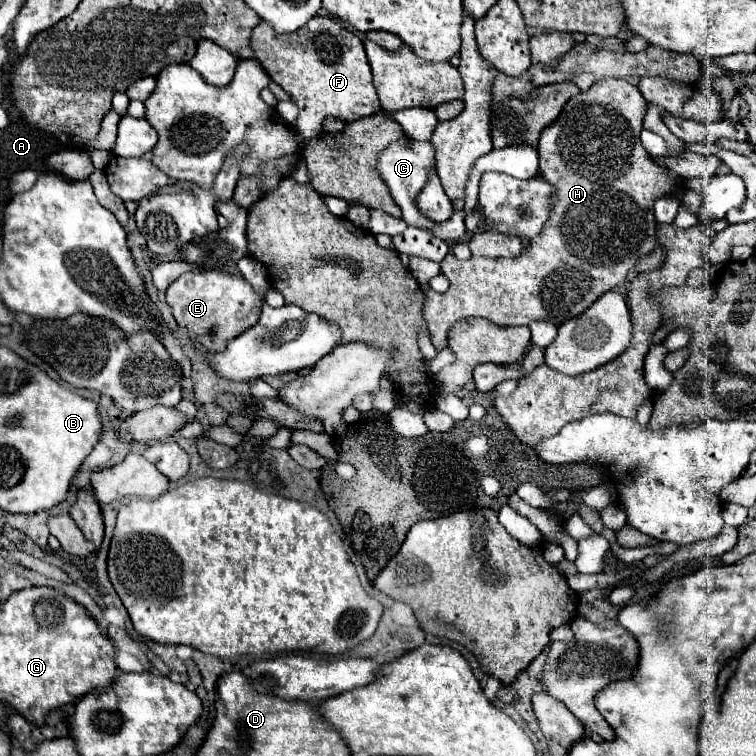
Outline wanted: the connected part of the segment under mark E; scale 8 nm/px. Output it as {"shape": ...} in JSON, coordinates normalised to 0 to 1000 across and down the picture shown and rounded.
{"shape":[[[265,357],[246,360],[220,384],[220,399],[228,405],[228,415],[235,429],[249,437],[254,450],[262,450],[267,460],[294,466],[299,452],[320,442],[344,423],[347,392],[325,373],[317,360]]]}

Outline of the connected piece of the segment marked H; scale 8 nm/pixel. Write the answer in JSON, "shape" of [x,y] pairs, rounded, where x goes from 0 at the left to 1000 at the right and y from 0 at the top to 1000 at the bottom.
{"shape":[[[799,103],[794,108],[786,108],[775,122],[767,122],[762,127],[757,127],[746,146],[741,148],[741,153],[735,156],[733,164],[728,164],[717,180],[714,180],[714,188],[712,188],[712,204],[714,204],[714,233],[720,233],[720,238],[725,243],[733,246],[735,251],[735,267],[730,270],[730,280],[720,296],[720,302],[714,304],[714,310],[709,315],[704,315],[696,328],[690,331],[688,339],[683,341],[630,341],[624,339],[622,344],[606,344],[598,333],[590,336],[590,341],[582,347],[585,352],[585,362],[595,370],[595,381],[590,389],[577,389],[574,384],[566,384],[563,386],[563,423],[569,429],[569,439],[571,439],[571,450],[574,450],[574,458],[577,463],[585,463],[590,460],[590,442],[593,437],[598,434],[601,426],[606,426],[608,421],[622,421],[622,418],[638,418],[643,421],[646,426],[656,429],[656,431],[698,431],[701,426],[706,423],[722,423],[722,426],[733,426],[733,429],[743,429],[765,415],[770,415],[780,402],[786,402],[799,386],[807,386],[812,384],[815,378],[820,378],[823,373],[831,370],[831,360],[836,360],[839,349],[844,347],[847,339],[862,333],[862,328],[868,325],[868,294],[865,294],[865,267],[876,259],[884,259],[884,257],[899,257],[899,254],[907,254],[907,238],[884,228],[881,222],[876,222],[873,217],[865,214],[865,209],[849,196],[847,190],[847,175],[849,175],[849,159],[852,159],[852,151],[854,151],[854,132],[852,127],[847,124],[847,119],[828,108],[828,106],[820,106],[820,103]]]}

